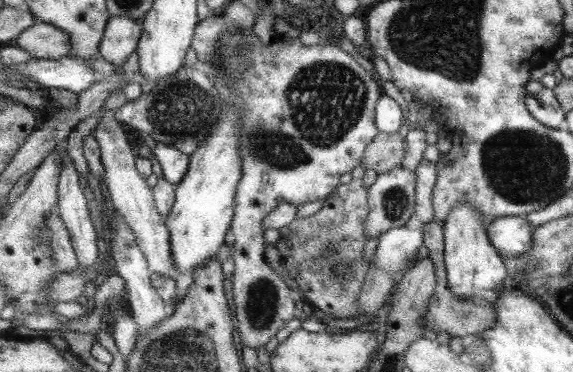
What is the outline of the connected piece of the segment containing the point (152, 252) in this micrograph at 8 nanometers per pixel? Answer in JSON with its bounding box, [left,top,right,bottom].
[93,109,177,276]

